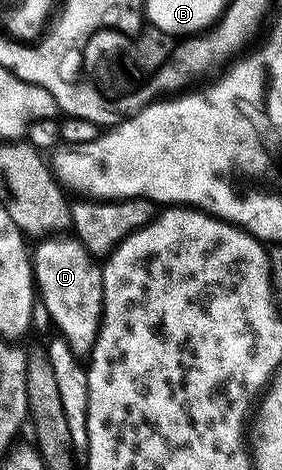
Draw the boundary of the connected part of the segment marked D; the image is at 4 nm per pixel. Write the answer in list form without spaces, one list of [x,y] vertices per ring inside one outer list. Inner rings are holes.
[[[62,233],[41,240],[39,247],[35,246],[32,251],[34,260],[34,282],[40,303],[46,306],[50,319],[59,336],[68,341],[70,347],[80,357],[89,356],[94,342],[98,336],[98,330],[102,324],[102,302],[104,301],[104,285],[102,284],[102,263],[90,254],[80,240],[67,237]]]

